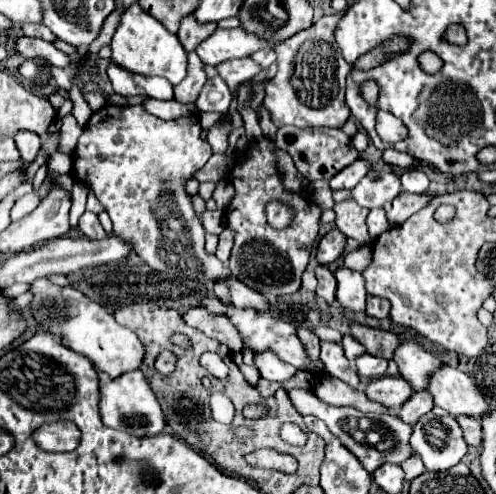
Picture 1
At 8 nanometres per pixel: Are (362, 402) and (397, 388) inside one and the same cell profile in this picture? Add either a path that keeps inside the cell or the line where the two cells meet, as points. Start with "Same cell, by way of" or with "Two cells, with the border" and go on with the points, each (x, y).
Two cells, with the border (368, 382), (368, 385), (365, 387), (365, 393), (368, 396), (368, 399), (381, 403), (382, 405), (384, 405), (384, 407), (390, 408), (393, 412)

